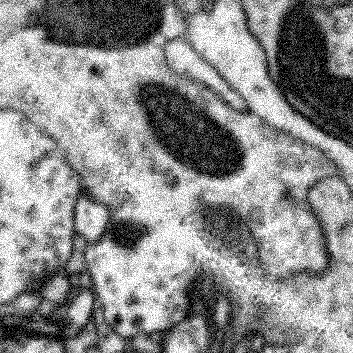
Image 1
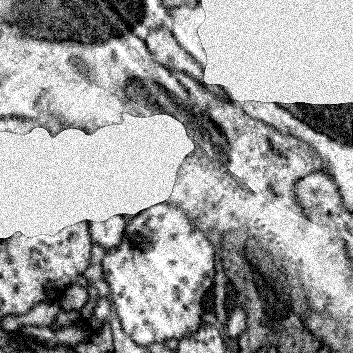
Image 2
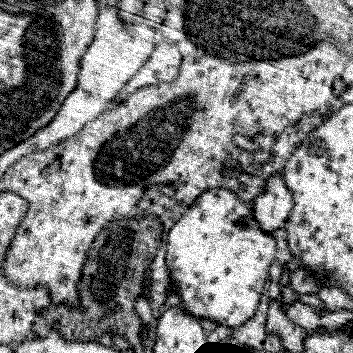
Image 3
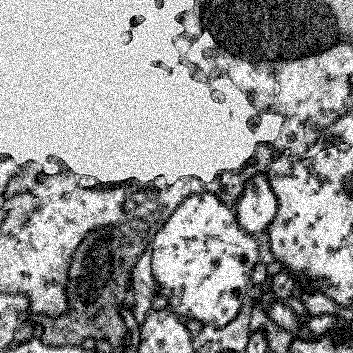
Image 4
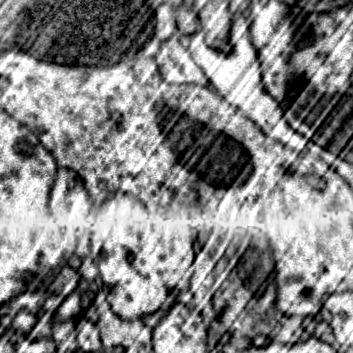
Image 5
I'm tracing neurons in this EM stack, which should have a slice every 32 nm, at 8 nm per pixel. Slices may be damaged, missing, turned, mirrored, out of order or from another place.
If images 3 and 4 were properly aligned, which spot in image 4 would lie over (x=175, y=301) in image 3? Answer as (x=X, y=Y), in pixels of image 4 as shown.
(x=159, y=304)

